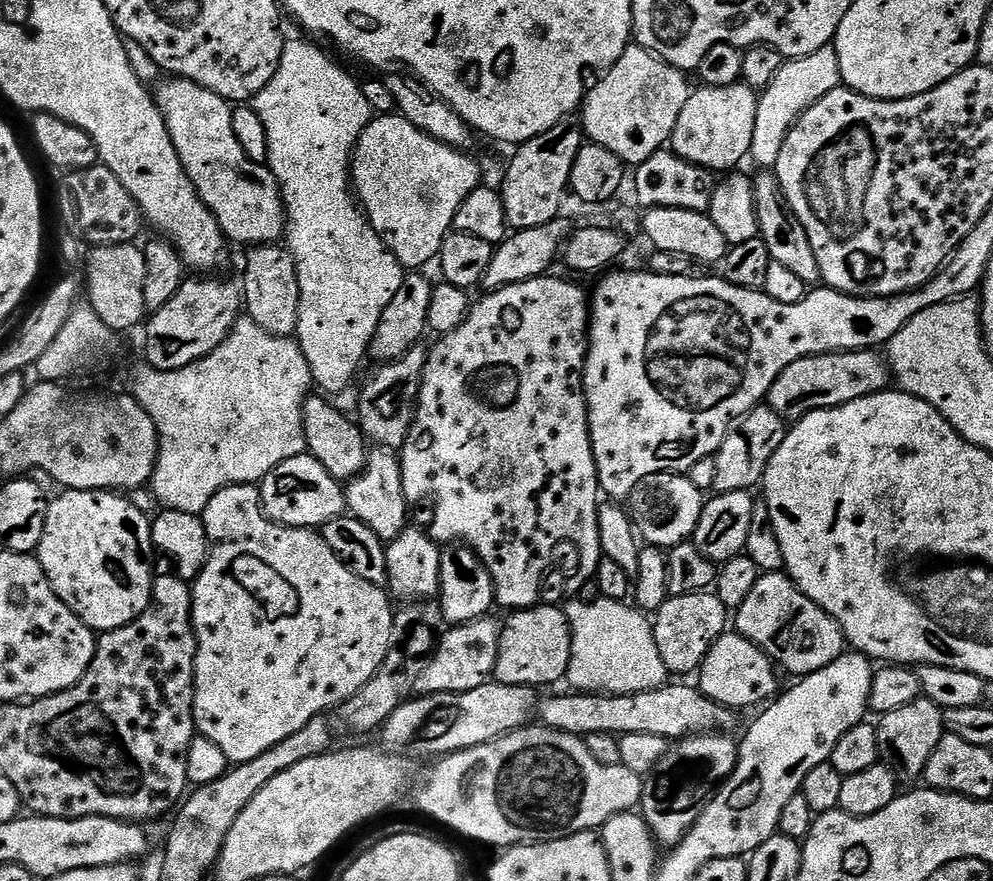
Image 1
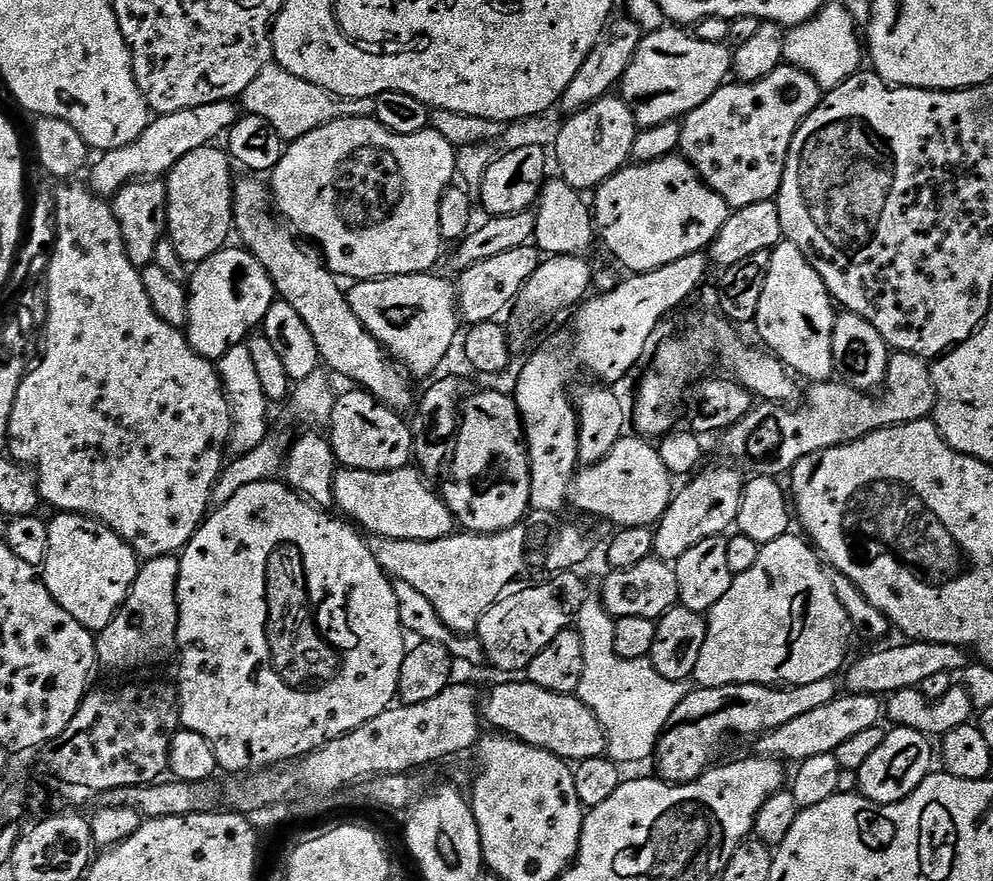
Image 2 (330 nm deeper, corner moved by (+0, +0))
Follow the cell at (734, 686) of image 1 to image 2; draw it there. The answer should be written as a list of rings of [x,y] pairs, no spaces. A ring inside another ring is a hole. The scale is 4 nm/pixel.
[[[914,640],[904,642],[901,648],[884,647],[888,646],[877,647],[880,648],[877,652],[868,652],[861,660],[854,661],[853,659],[847,665],[842,684],[849,693],[884,698],[898,690],[919,688],[920,684],[926,682],[926,678],[931,678],[933,674],[963,673],[970,664],[969,649],[950,646],[942,642]]]

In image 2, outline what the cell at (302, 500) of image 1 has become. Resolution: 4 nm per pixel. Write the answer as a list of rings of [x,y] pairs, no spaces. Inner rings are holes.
[[[416,466],[390,470],[389,472],[367,472],[341,467],[334,478],[332,498],[335,507],[341,508],[343,515],[353,525],[359,526],[365,533],[385,540],[437,540],[453,535],[454,521],[452,511],[446,506],[443,495],[428,484],[424,473]]]

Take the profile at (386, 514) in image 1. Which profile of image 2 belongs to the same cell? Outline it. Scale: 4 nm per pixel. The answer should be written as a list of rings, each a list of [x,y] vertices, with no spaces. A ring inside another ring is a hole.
[[[363,390],[352,391],[356,392],[343,393],[341,391],[336,397],[332,411],[330,443],[332,453],[336,456],[337,465],[354,470],[366,470],[367,472],[389,472],[409,467],[414,460],[412,430],[409,421],[395,408],[387,408],[380,400],[375,400],[370,393]]]

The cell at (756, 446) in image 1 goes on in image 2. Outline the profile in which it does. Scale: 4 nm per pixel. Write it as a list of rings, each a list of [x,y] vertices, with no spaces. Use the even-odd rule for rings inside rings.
[[[708,468],[697,471],[695,475],[687,481],[684,489],[677,491],[668,504],[668,509],[664,511],[664,516],[655,525],[652,538],[652,550],[660,559],[675,562],[686,554],[686,550],[691,550],[698,546],[706,538],[724,536],[727,528],[731,529],[738,518],[738,506],[742,502],[742,490],[746,479],[745,473],[742,474],[736,468]]]

